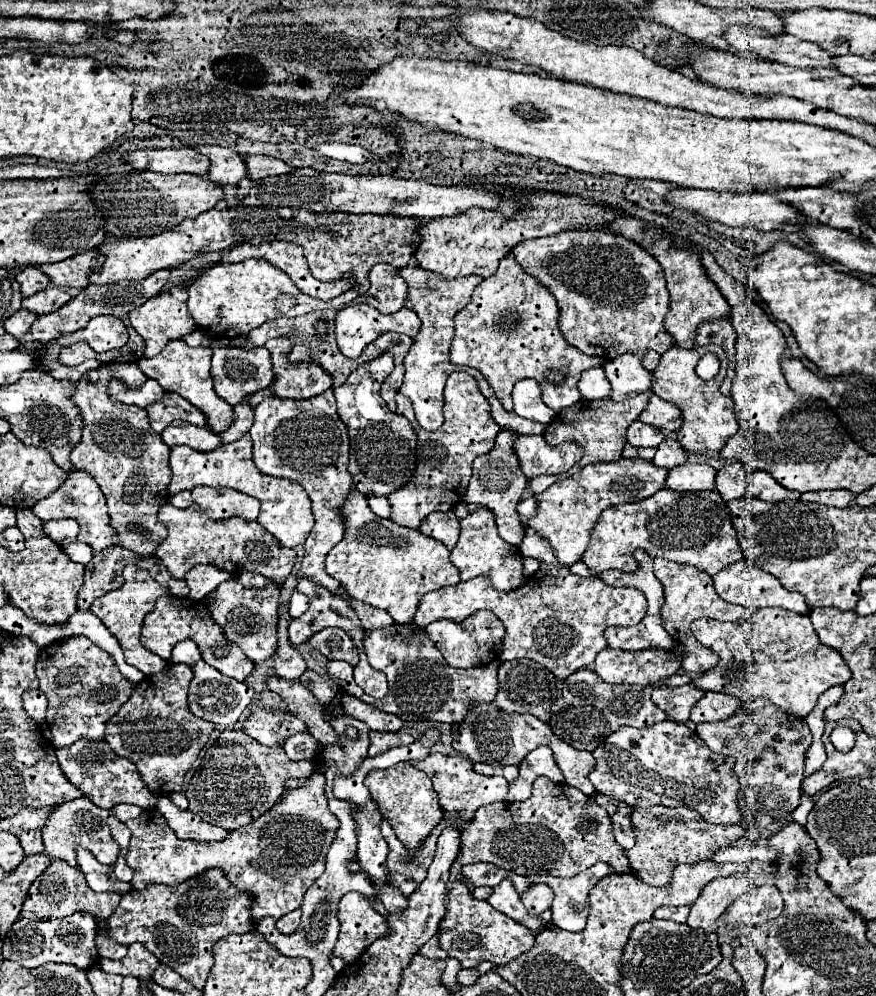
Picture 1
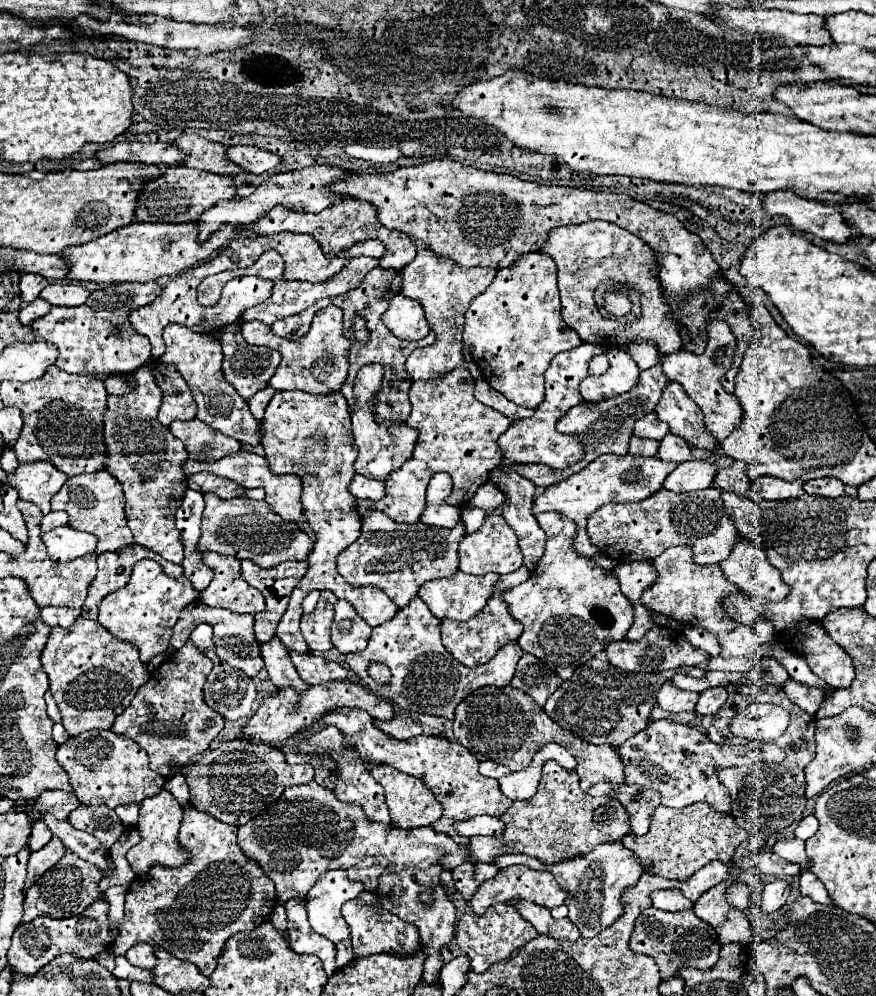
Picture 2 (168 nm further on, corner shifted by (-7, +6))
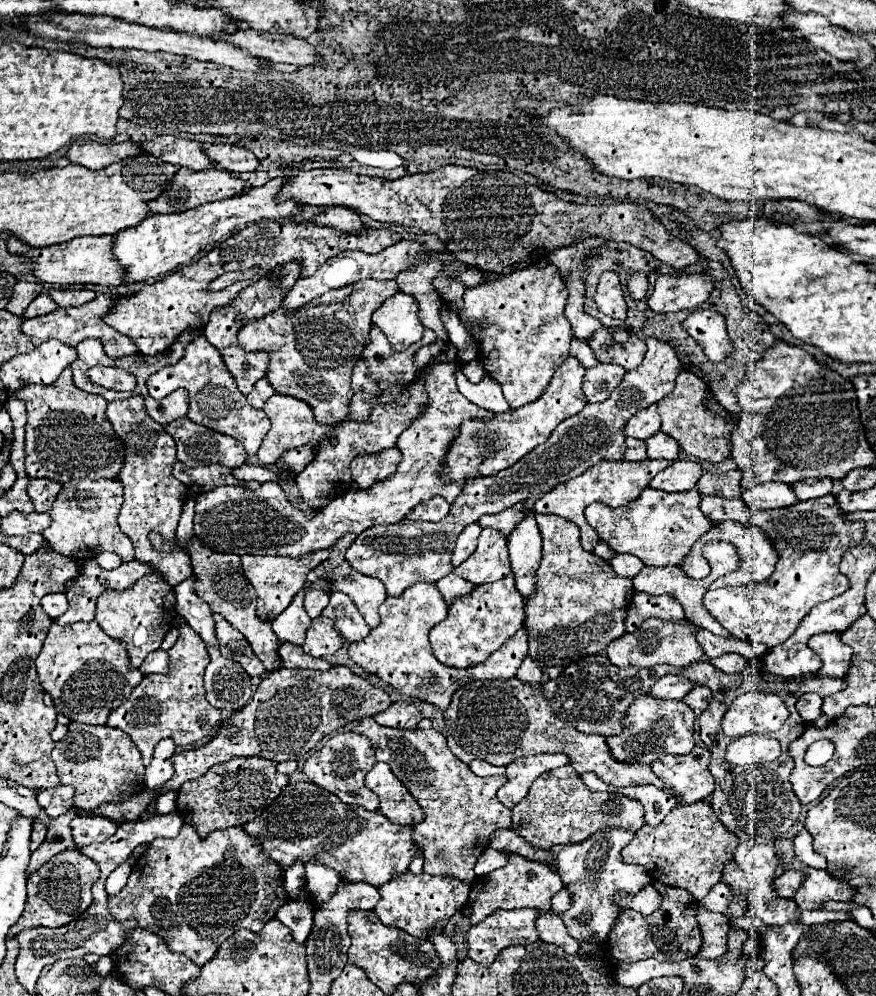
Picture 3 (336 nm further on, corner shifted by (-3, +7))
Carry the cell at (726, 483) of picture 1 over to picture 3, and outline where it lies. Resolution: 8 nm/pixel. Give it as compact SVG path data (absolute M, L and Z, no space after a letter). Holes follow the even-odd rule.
M728 470L728 472L706 472L698 480L696 490L712 496L726 496L726 498L738 498L742 496L742 486L740 486L740 472L738 470Z

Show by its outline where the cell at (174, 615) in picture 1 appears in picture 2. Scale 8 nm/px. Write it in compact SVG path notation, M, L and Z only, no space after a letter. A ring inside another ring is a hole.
M190 603L182 609L182 615L174 627L172 633L172 641L170 641L170 651L178 651L190 637L190 633L194 631L194 627L198 623L208 623L214 629L214 645L216 645L216 653L220 655L222 661L226 661L230 667L240 669L244 673L248 673L248 677L256 677L258 671L264 667L262 657L260 657L260 645L254 637L254 627L252 627L252 615L238 615L226 609L216 609L216 607L206 607L204 603Z

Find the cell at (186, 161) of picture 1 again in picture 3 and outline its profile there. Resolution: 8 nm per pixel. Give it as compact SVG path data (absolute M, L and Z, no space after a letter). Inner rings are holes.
M76 138L66 152L66 158L72 164L86 166L90 170L100 170L108 164L120 162L130 156L140 156L142 148L134 142L118 142L118 144L98 144L90 138Z

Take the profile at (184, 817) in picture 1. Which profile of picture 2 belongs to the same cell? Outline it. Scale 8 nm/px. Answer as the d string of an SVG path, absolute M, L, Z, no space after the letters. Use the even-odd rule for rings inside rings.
M184 807L184 819L178 835L178 843L182 849L190 853L190 859L182 867L164 867L154 865L148 873L138 875L128 893L126 893L126 909L124 919L118 925L118 939L114 941L112 953L114 955L126 955L126 951L136 943L148 943L148 945L160 945L174 957L182 961L192 961L200 967L202 975L210 975L216 969L218 957L224 949L224 943L238 931L250 931L264 921L268 921L270 913L278 905L274 881L264 875L264 869L254 861L248 859L242 849L236 843L238 827L226 825L212 815L206 815L204 811L198 811L194 807Z

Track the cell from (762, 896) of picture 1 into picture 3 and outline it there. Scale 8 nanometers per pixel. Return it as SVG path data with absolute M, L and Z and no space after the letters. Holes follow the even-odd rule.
M786 870L774 878L774 890L780 898L792 898L800 884L802 884L802 872L800 870Z

